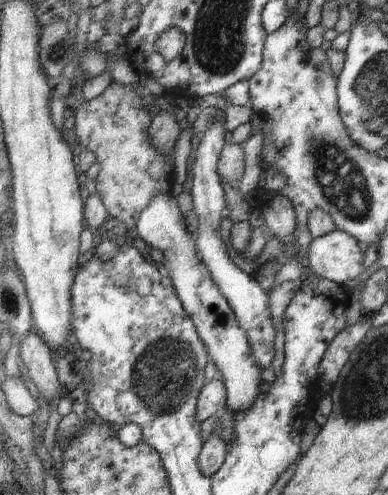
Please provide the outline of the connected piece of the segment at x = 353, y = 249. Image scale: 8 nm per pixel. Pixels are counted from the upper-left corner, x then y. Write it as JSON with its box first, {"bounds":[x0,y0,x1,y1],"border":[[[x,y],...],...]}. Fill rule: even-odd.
{"bounds":[306,228,366,288],"border":[[[335,228],[319,238],[311,239],[306,250],[307,271],[319,278],[331,280],[344,288],[366,270],[361,267],[363,255],[357,241]]]}

